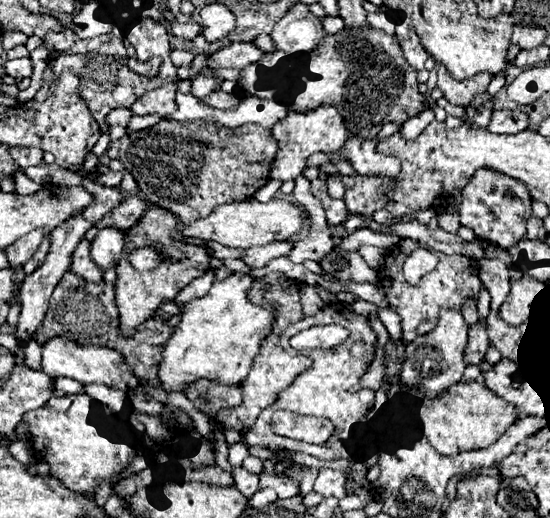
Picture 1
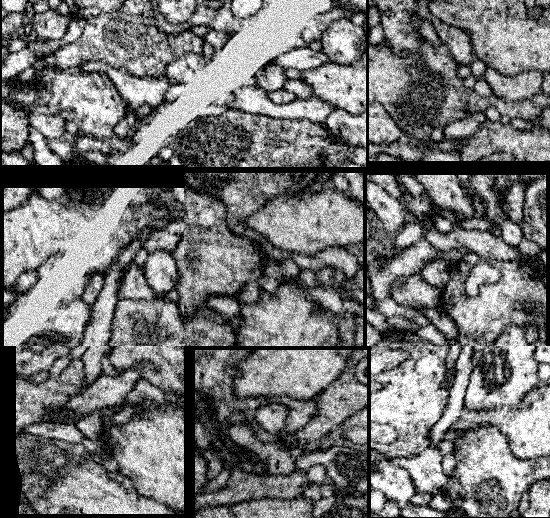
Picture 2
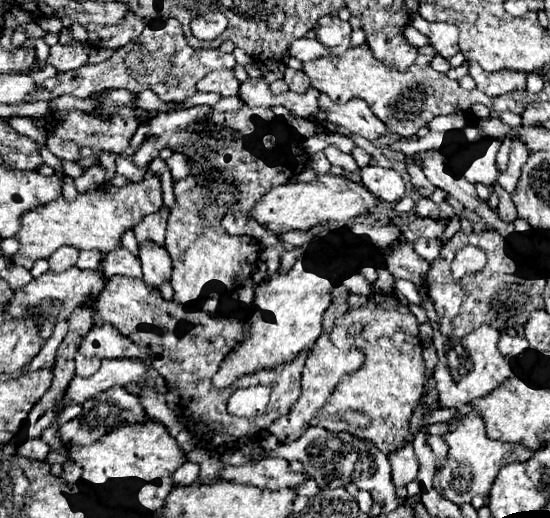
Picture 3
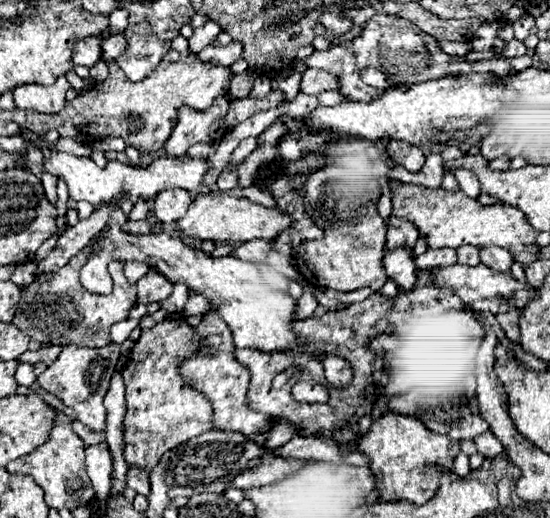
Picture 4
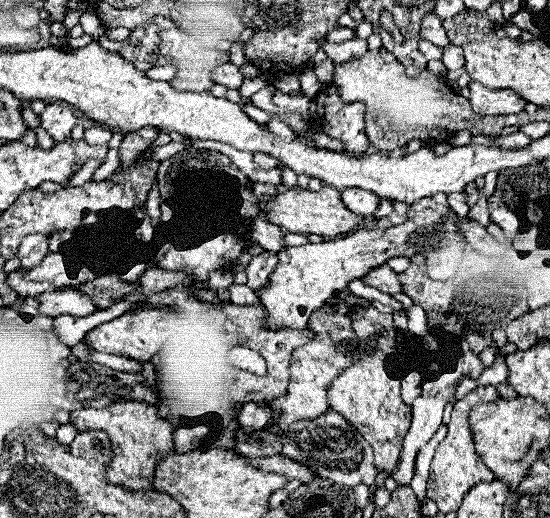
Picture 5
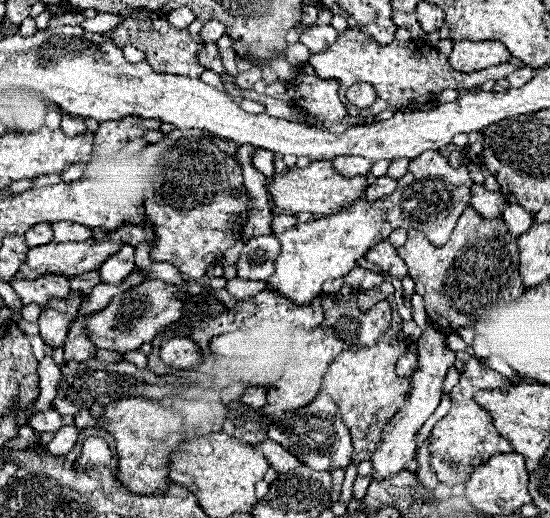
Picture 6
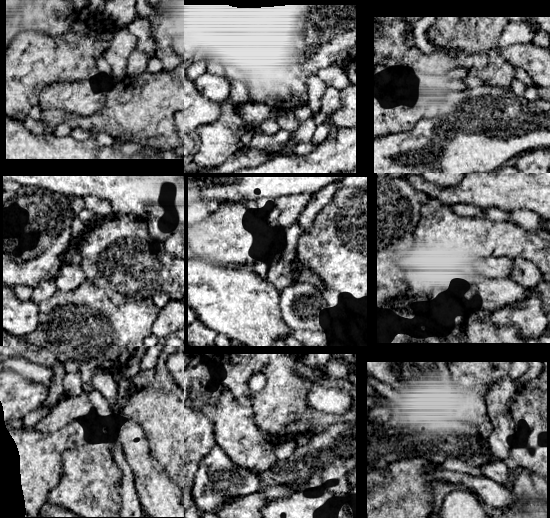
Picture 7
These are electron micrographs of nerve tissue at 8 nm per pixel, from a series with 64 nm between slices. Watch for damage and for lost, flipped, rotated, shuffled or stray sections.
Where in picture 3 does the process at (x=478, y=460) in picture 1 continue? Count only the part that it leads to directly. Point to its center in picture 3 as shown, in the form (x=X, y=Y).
(x=473, y=462)

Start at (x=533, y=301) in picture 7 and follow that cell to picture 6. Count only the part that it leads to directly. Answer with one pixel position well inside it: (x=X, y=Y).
(x=32, y=291)

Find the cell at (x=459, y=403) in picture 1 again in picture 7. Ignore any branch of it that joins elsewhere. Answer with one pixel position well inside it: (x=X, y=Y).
(x=28, y=464)

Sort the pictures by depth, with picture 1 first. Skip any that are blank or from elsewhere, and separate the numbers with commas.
1, 2, 3, 4, 5, 6, 7

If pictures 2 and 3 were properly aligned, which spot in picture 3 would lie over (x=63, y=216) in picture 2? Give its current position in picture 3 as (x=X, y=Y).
(x=79, y=210)

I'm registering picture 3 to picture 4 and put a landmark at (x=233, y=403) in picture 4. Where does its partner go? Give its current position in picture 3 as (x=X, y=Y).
(x=318, y=395)

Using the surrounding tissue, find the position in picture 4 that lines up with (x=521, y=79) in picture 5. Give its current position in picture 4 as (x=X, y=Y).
(x=9, y=70)

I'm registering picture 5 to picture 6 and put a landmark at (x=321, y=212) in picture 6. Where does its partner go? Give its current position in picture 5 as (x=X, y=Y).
(x=327, y=236)

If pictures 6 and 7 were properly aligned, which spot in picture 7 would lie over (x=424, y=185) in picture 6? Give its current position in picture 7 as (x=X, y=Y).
(x=135, y=250)

